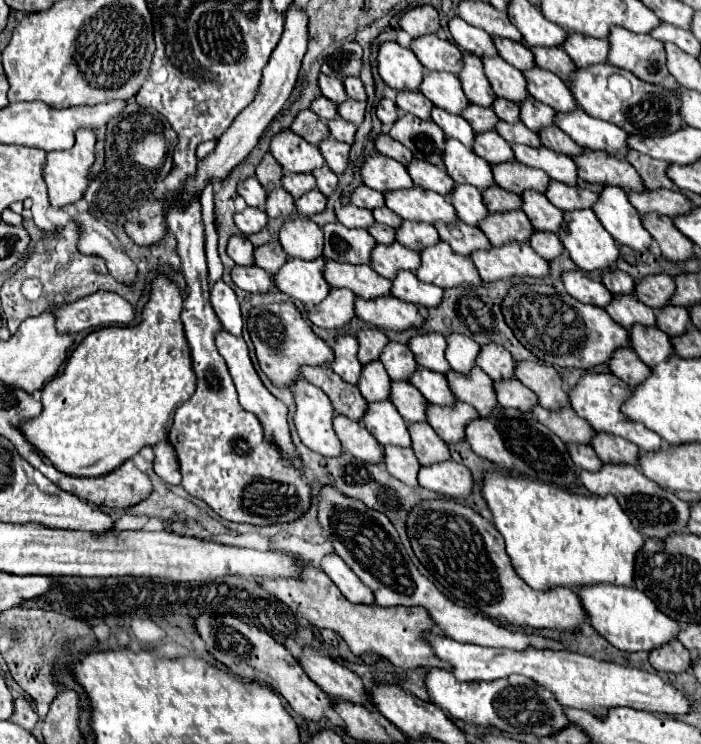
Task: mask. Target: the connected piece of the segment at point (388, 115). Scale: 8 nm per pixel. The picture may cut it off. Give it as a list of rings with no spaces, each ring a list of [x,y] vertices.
[[[382,98],[382,100],[378,102],[378,106],[376,106],[376,116],[378,116],[380,122],[388,128],[388,126],[392,126],[394,120],[398,118],[398,108],[396,108],[396,104],[394,104],[392,100]]]

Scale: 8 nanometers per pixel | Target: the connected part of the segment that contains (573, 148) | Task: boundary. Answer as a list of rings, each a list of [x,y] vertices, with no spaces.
[[[558,126],[540,128],[538,136],[540,136],[542,146],[552,148],[552,150],[556,150],[556,152],[560,152],[560,154],[566,154],[566,156],[576,156],[576,154],[582,150],[582,148],[580,148],[576,142],[572,142],[572,140],[568,138],[568,134],[564,134]]]

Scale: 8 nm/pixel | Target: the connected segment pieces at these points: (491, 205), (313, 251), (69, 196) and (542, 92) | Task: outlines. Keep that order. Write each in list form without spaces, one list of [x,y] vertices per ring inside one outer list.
[[[496,184],[482,190],[482,200],[490,212],[504,212],[504,210],[520,208],[520,196],[514,192],[508,192]]]
[[[308,216],[288,218],[280,228],[280,244],[288,256],[314,260],[322,256],[322,230]]]
[[[88,128],[76,130],[76,144],[70,150],[62,152],[48,152],[46,154],[46,164],[42,168],[44,182],[48,186],[48,198],[54,208],[62,208],[64,204],[74,204],[84,196],[84,188],[90,182],[90,166],[94,164],[94,146],[96,146],[96,136]]]
[[[534,66],[534,68],[530,68],[522,74],[526,78],[526,88],[528,88],[530,96],[534,96],[536,100],[548,104],[556,112],[570,112],[572,108],[578,106],[572,92],[570,92],[570,88],[568,88],[568,84],[562,82],[550,70]]]

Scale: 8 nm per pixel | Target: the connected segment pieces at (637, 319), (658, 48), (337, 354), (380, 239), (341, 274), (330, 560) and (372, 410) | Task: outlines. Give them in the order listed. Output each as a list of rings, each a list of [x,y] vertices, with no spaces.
[[[630,294],[612,296],[610,304],[604,310],[614,322],[618,322],[624,328],[630,328],[632,324],[654,326],[654,310],[646,304],[640,304],[640,300],[636,300],[636,296]]]
[[[614,26],[608,34],[608,64],[632,72],[648,84],[660,84],[668,76],[664,44],[650,34],[634,34]]]
[[[340,334],[340,336],[336,336],[332,350],[334,350],[334,360],[332,360],[330,368],[342,380],[356,384],[356,380],[360,378],[360,368],[362,368],[362,364],[356,360],[356,352],[358,352],[356,338],[350,334]]]
[[[372,224],[370,228],[368,228],[368,232],[370,232],[370,236],[378,242],[378,244],[390,244],[390,242],[394,242],[394,236],[392,236],[392,232],[394,232],[394,228],[390,228],[390,226],[386,226],[386,224]]]
[[[324,258],[324,280],[330,286],[336,288],[348,288],[356,296],[364,296],[366,300],[372,300],[376,296],[390,294],[390,280],[384,280],[384,276],[372,272],[368,264],[346,264],[346,262],[336,262],[330,258]]]
[[[330,554],[322,560],[320,568],[328,574],[328,578],[340,588],[340,592],[352,602],[352,604],[374,604],[372,590],[362,584],[362,580],[340,560],[340,556]]]
[[[380,400],[380,402],[368,404],[362,424],[382,446],[394,444],[394,446],[410,448],[410,436],[406,430],[406,422],[396,412],[392,402]]]

